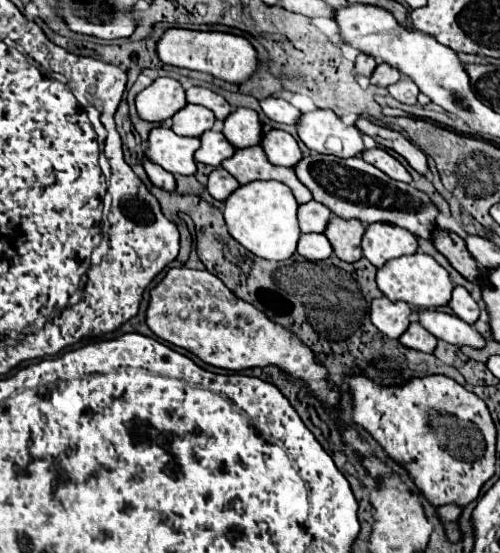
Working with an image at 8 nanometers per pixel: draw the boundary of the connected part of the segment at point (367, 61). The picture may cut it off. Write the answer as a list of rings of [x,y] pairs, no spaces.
[[[359,55],[357,57],[357,61],[355,61],[355,71],[359,73],[359,75],[365,75],[365,77],[369,77],[373,71],[375,71],[375,59],[371,57],[371,55]]]

